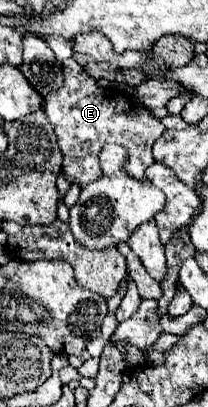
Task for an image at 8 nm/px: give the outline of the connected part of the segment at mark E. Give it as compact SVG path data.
M73 58L63 61L62 73L64 85L44 99L44 111L50 125L54 127L58 145L64 153L62 171L68 175L68 179L72 183L78 183L80 187L98 179L102 175L98 165L98 153L104 143L118 143L126 147L130 159L130 163L126 165L128 175L134 175L136 179L146 179L144 171L154 163L152 145L164 131L162 123L152 117L150 111L142 107L134 97L126 93L110 95L106 89L100 89L96 81Z

